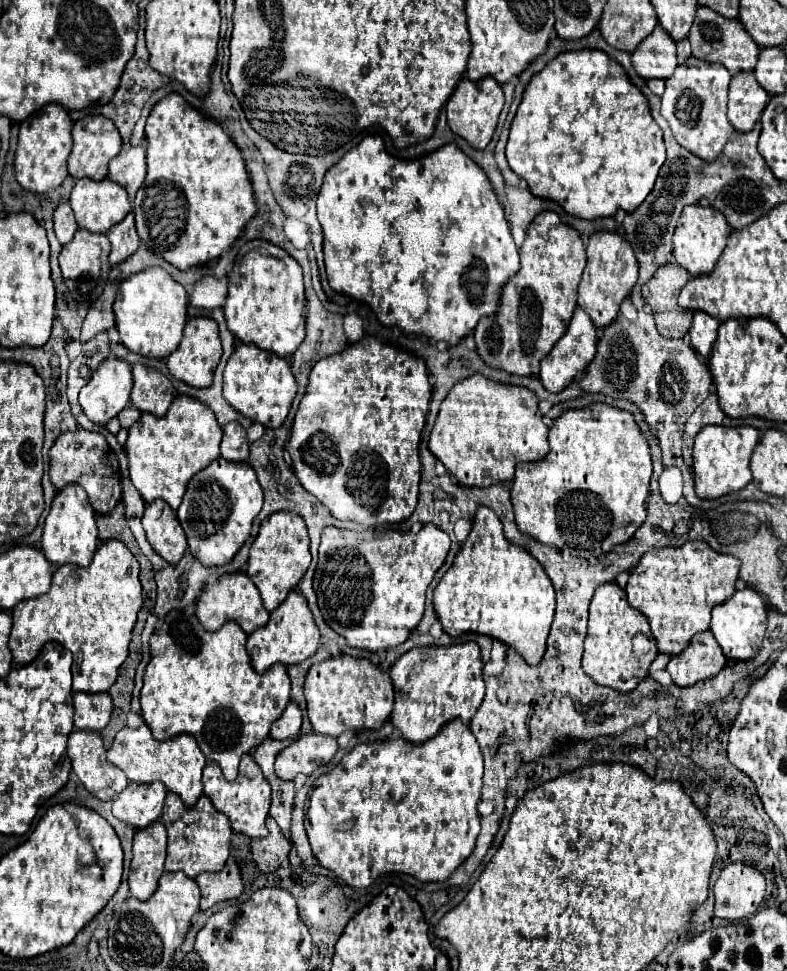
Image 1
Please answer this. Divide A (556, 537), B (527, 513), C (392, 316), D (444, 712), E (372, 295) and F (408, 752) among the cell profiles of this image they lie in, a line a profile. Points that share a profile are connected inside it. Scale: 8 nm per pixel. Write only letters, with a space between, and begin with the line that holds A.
A B
C E
D
F

